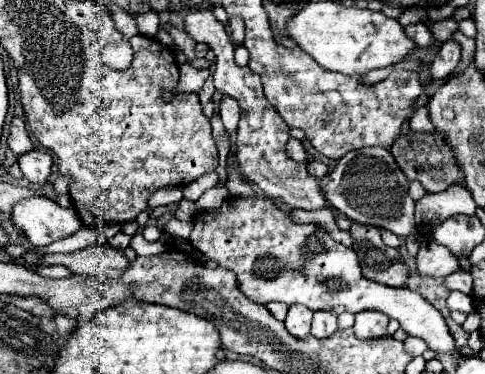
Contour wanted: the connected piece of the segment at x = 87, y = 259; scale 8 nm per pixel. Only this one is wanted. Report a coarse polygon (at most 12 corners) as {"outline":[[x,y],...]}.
{"outline":[[109,243],[67,255],[45,255],[37,267],[65,265],[73,273],[115,279],[125,255]]}

